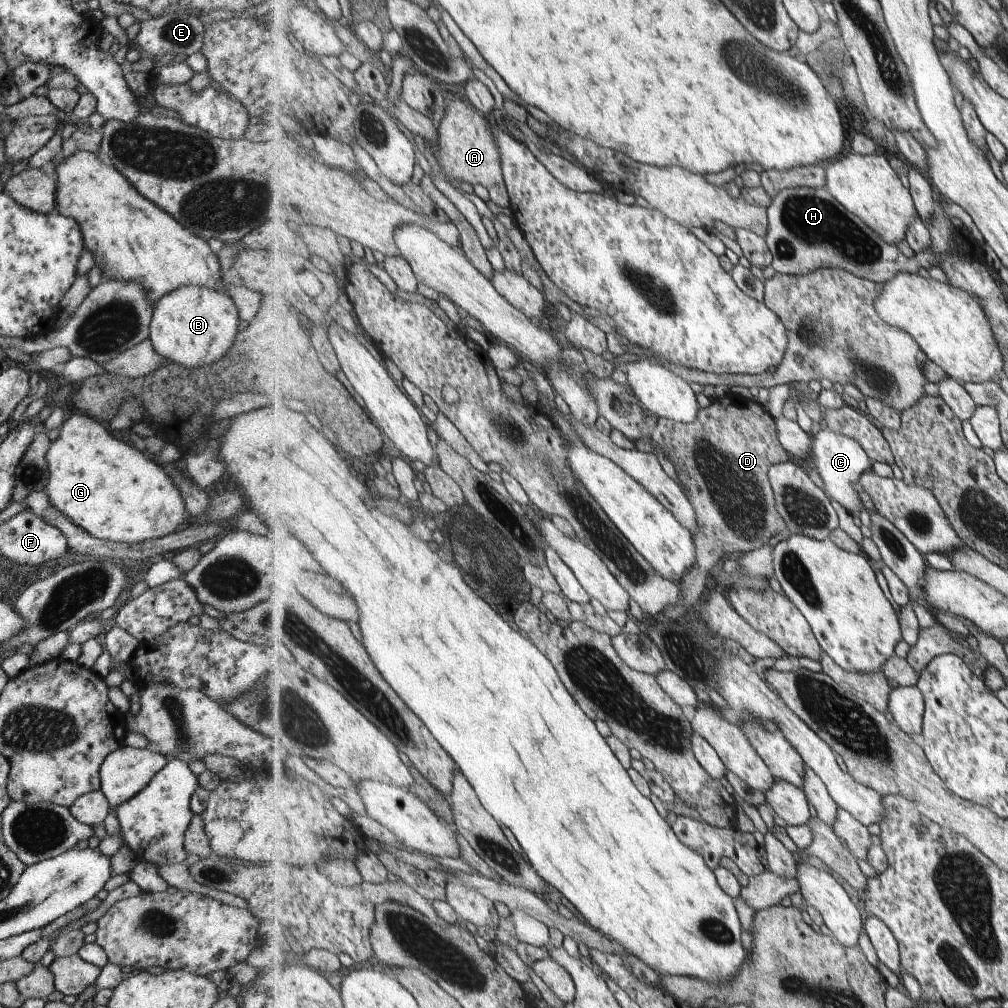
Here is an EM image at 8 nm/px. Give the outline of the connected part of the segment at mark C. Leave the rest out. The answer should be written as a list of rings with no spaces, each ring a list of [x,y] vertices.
[[[824,424],[814,427],[811,433],[814,439],[812,440],[812,456],[809,459],[815,464],[820,478],[823,480],[825,487],[823,490],[841,504],[847,512],[851,512],[850,514],[855,510],[861,510],[863,504],[861,504],[859,493],[853,486],[860,482],[860,478],[867,468],[871,468],[873,462],[870,456],[856,440],[839,434]]]

